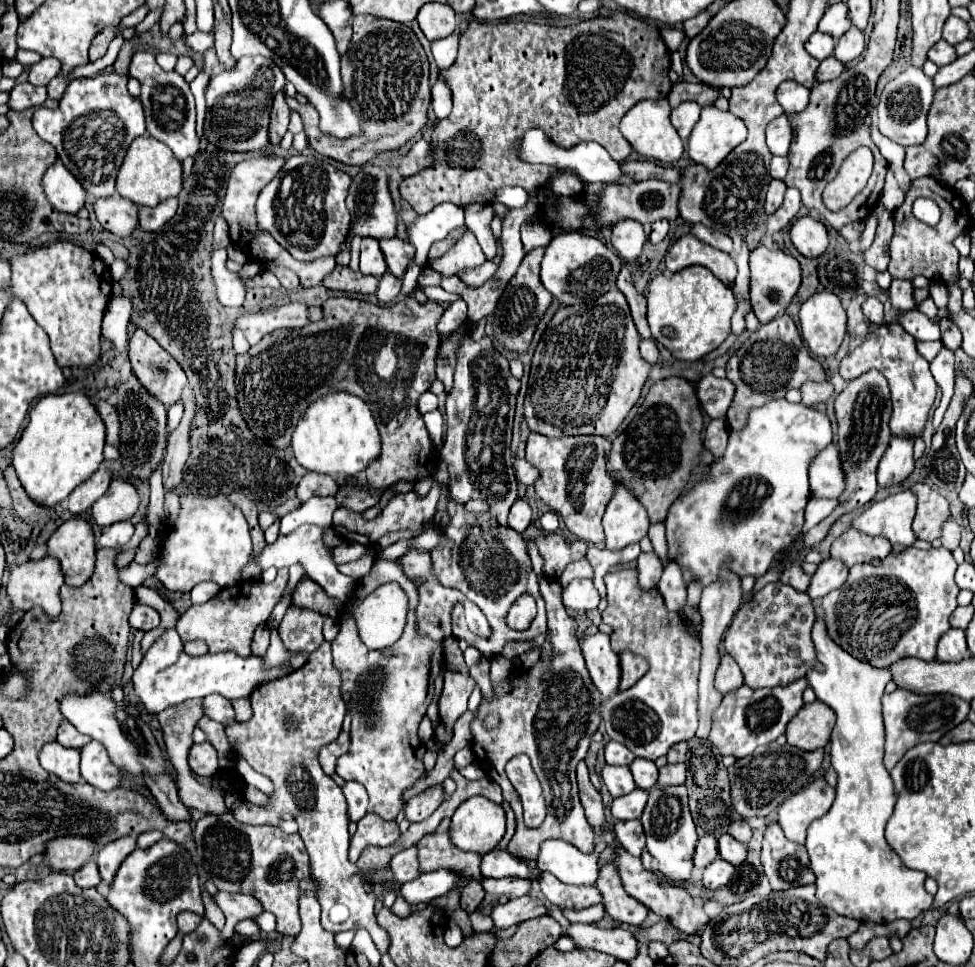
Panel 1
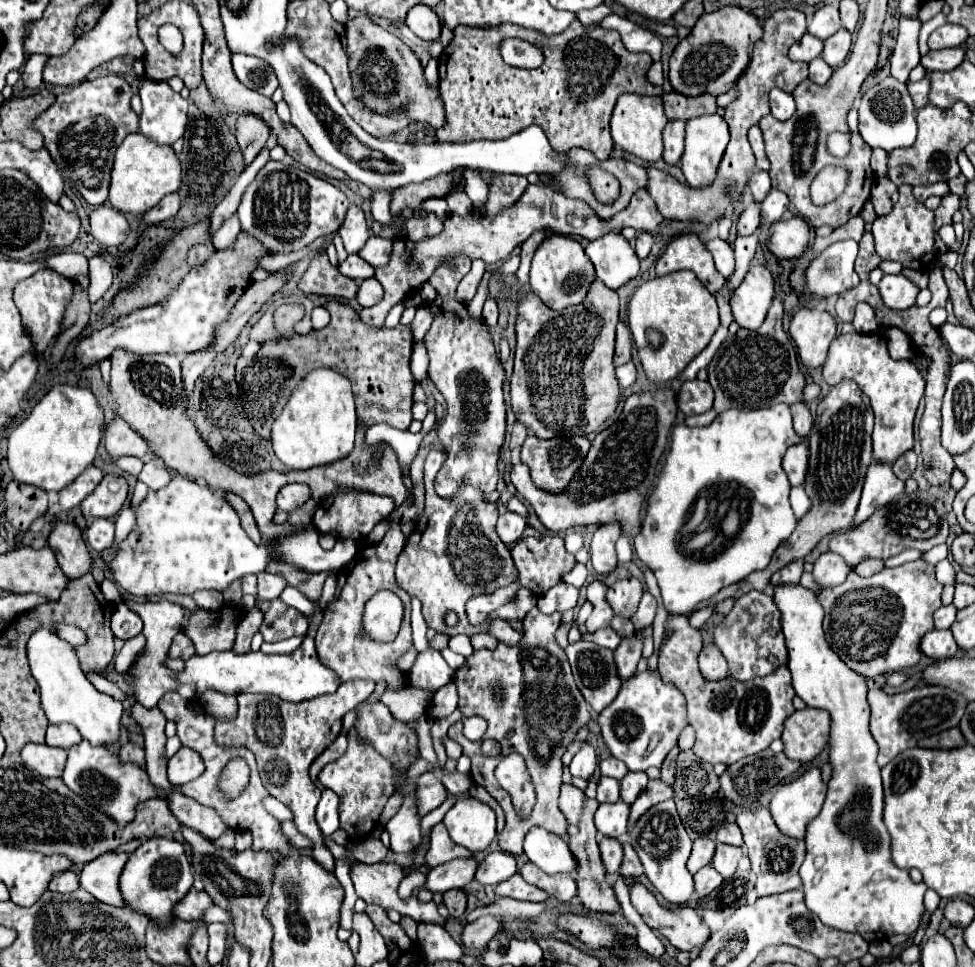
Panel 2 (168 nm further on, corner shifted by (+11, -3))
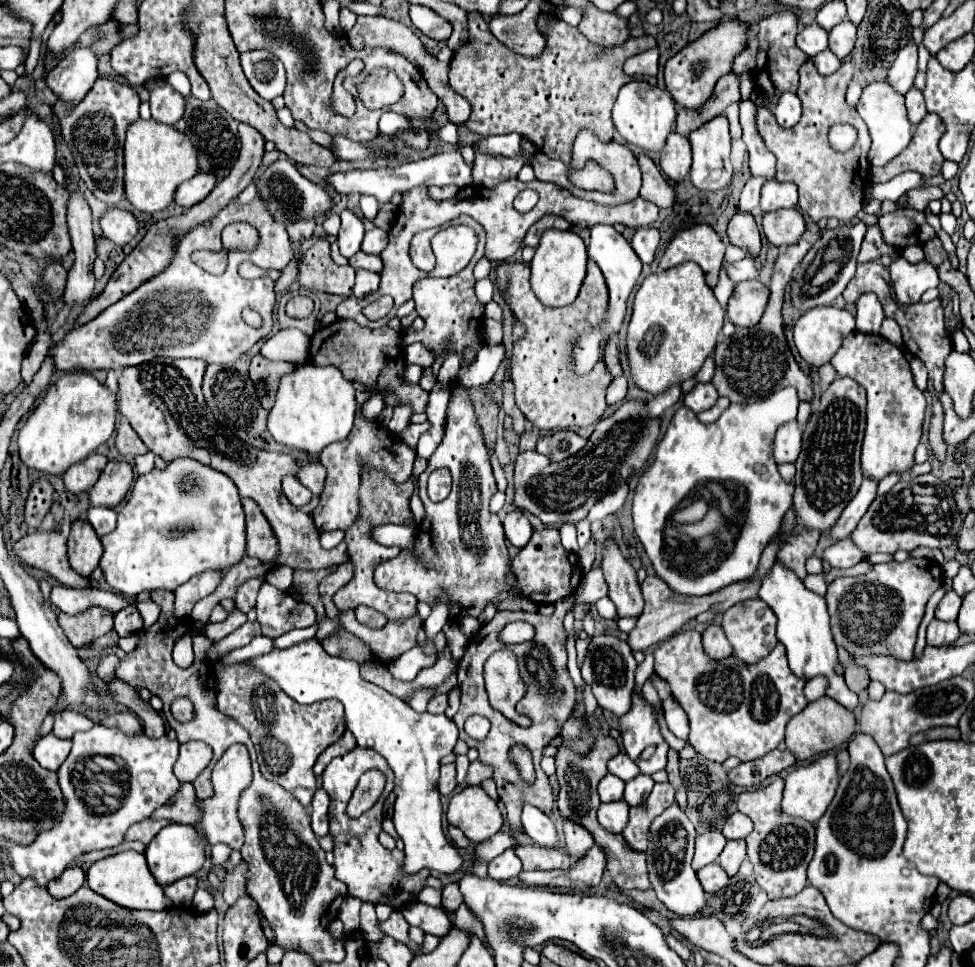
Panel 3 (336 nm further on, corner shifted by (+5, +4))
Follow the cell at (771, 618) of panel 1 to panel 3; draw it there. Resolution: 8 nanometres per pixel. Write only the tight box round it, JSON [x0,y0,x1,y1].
[722,598,778,664]

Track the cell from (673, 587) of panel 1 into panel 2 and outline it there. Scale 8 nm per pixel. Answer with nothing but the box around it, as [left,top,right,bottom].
[632,591,658,631]

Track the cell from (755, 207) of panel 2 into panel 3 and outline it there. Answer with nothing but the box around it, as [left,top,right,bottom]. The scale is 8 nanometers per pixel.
[728,212,760,258]

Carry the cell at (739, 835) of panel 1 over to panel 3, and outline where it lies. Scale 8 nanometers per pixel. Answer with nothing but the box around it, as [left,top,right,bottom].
[722,812,752,840]

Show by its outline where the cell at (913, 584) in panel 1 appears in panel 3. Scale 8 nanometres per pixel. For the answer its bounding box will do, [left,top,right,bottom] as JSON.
[826,558,942,660]

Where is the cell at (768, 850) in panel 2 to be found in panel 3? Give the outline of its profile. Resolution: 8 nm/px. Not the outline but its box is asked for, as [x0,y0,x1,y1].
[738,778,816,900]

